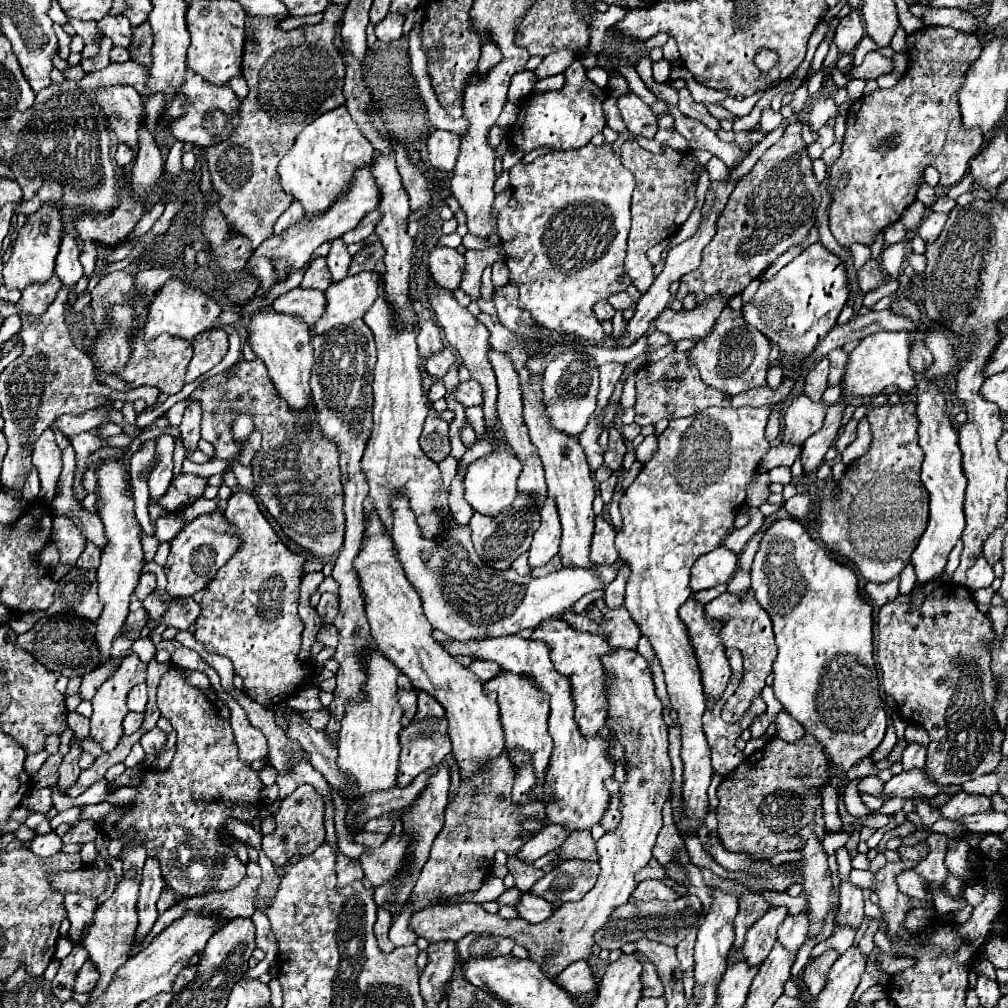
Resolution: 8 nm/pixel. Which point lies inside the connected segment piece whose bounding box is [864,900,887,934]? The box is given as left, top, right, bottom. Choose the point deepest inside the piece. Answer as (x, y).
(871, 909)

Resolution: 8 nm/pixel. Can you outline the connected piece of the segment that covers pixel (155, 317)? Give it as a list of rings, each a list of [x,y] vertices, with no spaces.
[[[174,277],[172,281],[166,281],[156,291],[156,297],[150,303],[150,315],[148,315],[148,321],[146,321],[144,339],[150,341],[150,339],[158,337],[160,333],[172,333],[176,337],[182,337],[182,339],[188,339],[190,341],[194,335],[198,335],[202,331],[221,327],[218,325],[220,313],[222,313],[222,309],[220,309],[220,305],[212,297],[204,295],[190,281],[180,279],[180,277]]]

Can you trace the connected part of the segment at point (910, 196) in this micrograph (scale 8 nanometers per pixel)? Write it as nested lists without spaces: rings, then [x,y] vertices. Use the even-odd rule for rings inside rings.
[[[922,27],[920,31],[906,37],[908,51],[916,49],[916,59],[910,63],[906,75],[892,87],[892,89],[876,89],[870,95],[860,97],[854,101],[854,105],[848,111],[848,129],[842,143],[842,155],[838,161],[830,167],[830,187],[832,187],[832,203],[830,203],[830,231],[836,237],[836,241],[844,247],[850,247],[852,243],[870,245],[874,235],[878,231],[884,231],[888,225],[900,219],[902,211],[914,201],[916,189],[920,187],[920,181],[924,179],[926,167],[936,167],[940,171],[940,185],[952,187],[956,185],[964,173],[970,157],[976,157],[980,153],[984,135],[980,129],[964,129],[960,125],[960,107],[958,107],[958,89],[964,81],[966,69],[976,61],[976,57],[982,51],[982,43],[976,35],[962,35],[952,27]],[[878,133],[878,139],[890,137],[894,139],[894,145],[890,151],[880,153],[872,147],[872,135]],[[846,171],[850,175],[850,181],[844,191],[836,191],[836,183],[840,179],[840,173]]]

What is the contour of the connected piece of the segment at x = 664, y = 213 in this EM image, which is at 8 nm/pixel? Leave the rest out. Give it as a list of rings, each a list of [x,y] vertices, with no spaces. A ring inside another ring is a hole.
[[[627,141],[621,148],[621,162],[636,177],[636,189],[632,195],[632,229],[628,235],[628,255],[624,269],[632,279],[632,285],[646,293],[654,281],[652,263],[646,257],[646,251],[656,243],[670,239],[678,227],[690,217],[694,209],[694,195],[702,167],[696,165],[690,153],[680,153],[664,145],[662,155],[652,155],[642,149],[636,141]]]

